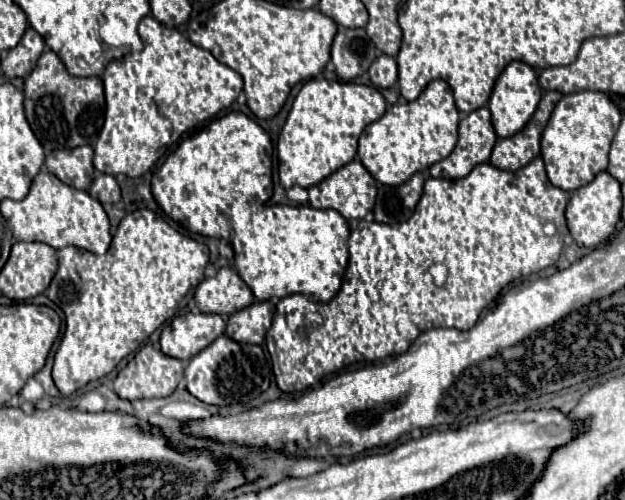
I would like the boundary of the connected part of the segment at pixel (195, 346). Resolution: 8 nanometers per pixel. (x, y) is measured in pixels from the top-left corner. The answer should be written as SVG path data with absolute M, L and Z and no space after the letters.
M187 313L175 317L161 331L161 351L187 361L225 333L225 321L215 313Z

